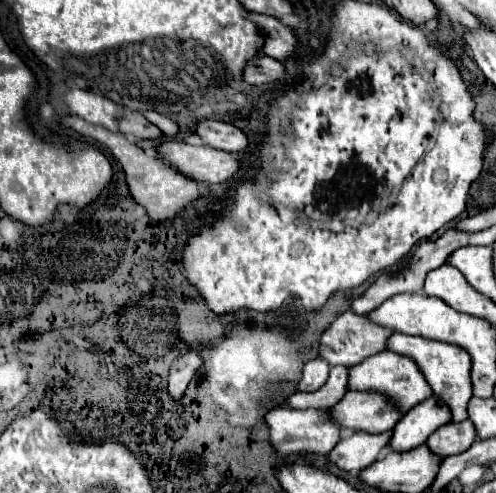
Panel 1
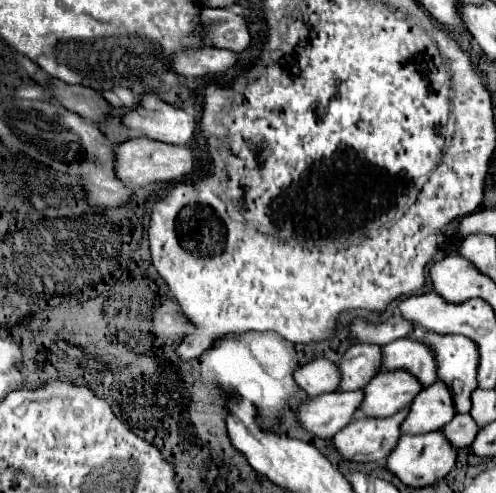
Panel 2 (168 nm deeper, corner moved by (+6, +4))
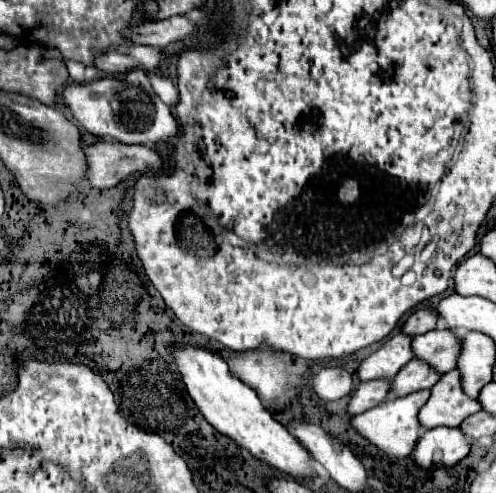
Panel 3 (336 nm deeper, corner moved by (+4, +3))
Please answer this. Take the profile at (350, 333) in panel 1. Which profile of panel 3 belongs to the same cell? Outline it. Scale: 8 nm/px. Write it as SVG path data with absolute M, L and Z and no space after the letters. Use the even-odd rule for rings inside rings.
M422 307L422 309L416 309L408 315L408 319L402 327L402 333L414 337L414 335L422 335L422 333L436 329L436 325L438 325L438 315L434 313L434 309Z

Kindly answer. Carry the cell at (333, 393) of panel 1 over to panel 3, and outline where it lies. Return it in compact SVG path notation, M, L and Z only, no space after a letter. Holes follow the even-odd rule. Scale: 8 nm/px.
M398 333L390 341L386 341L378 351L368 355L360 367L358 367L358 379L360 381L372 381L372 379L392 379L410 359L410 335Z

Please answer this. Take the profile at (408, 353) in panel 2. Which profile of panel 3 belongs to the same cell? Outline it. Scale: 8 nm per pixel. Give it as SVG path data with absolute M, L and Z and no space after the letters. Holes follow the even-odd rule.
M434 329L412 339L414 357L428 363L440 375L456 367L456 357L460 351L460 337L450 329Z

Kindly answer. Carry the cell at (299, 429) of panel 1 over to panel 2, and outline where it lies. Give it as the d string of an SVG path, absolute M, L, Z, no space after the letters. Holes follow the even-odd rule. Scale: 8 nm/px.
M364 390L352 392L334 392L322 394L300 404L298 418L304 430L318 438L332 438L338 430L342 430L364 400Z

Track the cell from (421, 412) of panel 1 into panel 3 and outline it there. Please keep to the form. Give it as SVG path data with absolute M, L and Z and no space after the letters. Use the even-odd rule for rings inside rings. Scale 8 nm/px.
M452 369L442 375L440 381L432 387L430 399L422 405L418 413L418 421L424 429L434 427L458 427L468 415L480 411L480 403L476 399L468 399L460 387L460 373Z

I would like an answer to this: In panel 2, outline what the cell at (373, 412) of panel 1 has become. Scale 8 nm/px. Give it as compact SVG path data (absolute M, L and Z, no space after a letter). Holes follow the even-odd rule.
M390 370L386 374L378 374L368 382L360 410L364 416L392 416L408 406L420 390L420 380L414 378L408 370Z

